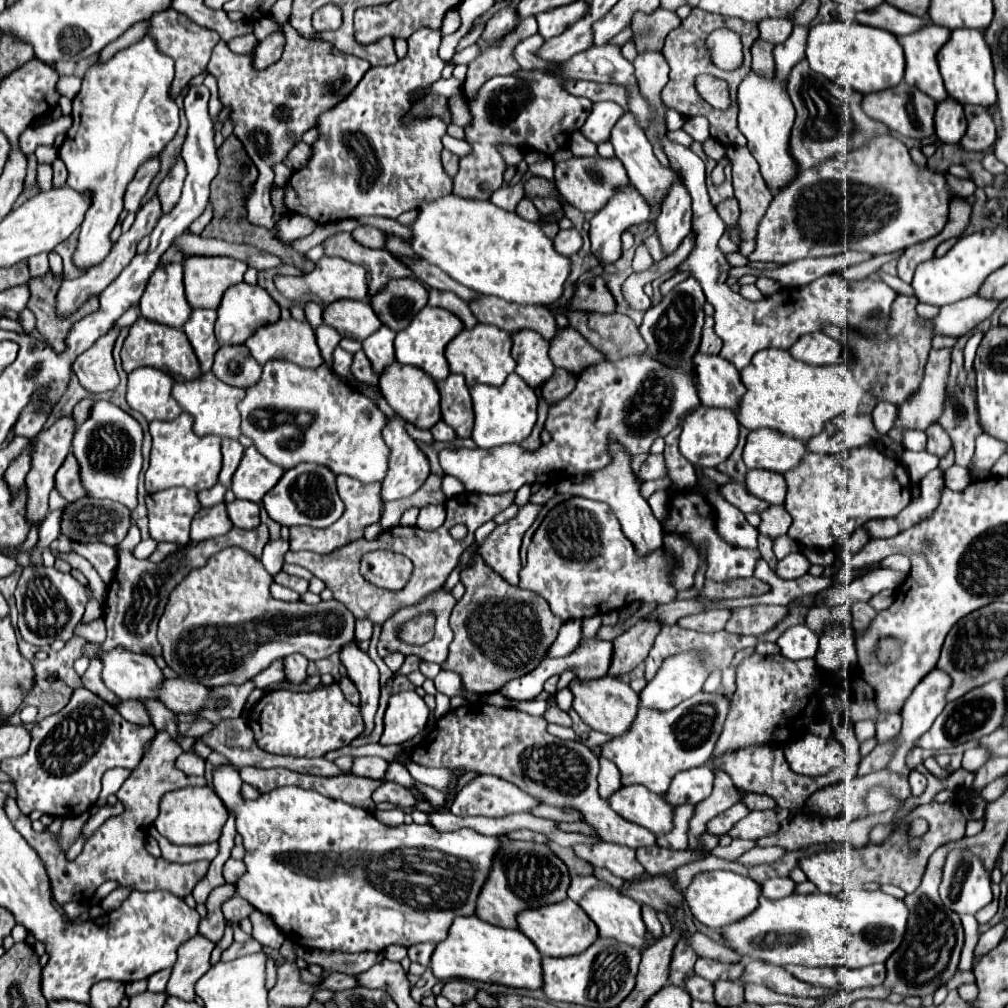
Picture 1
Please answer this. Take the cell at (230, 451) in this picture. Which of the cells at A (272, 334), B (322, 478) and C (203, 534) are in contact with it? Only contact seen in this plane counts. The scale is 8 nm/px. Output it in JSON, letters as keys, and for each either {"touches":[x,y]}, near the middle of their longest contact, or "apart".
{"A":"apart","B":"apart","C":"apart"}

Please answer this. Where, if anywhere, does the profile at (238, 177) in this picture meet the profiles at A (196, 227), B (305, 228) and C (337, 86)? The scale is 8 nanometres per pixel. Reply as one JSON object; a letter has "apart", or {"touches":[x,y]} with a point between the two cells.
{"A":{"touches":[211,218]},"B":{"touches":[280,241]},"C":{"touches":[249,157]}}

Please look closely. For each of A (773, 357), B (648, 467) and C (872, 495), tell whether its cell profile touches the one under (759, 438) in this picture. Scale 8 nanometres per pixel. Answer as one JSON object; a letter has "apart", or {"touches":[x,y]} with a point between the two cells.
{"A":{"touches":[780,432]},"B":"apart","C":{"touches":[796,465]}}

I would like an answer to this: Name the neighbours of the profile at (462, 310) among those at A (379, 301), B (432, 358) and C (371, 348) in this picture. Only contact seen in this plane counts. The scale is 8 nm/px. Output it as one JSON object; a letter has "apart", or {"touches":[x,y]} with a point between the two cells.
{"A":{"touches":[427,295]},"B":{"touches":[450,312]},"C":"apart"}

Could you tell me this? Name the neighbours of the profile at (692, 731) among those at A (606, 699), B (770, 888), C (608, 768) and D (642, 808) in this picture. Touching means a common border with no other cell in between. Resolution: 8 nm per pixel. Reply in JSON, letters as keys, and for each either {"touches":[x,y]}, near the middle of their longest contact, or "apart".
{"A":{"touches":[631,724]},"B":"apart","C":{"touches":[616,768]},"D":{"touches":[645,787]}}

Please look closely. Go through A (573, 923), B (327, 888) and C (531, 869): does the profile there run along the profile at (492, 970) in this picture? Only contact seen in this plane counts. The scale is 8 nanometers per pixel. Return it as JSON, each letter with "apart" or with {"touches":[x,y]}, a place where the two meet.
{"A":{"touches":[531,941]},"B":{"touches":[451,924]},"C":{"touches":[494,924]}}

